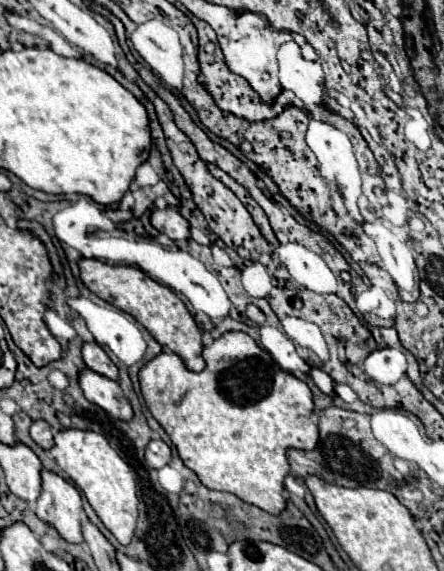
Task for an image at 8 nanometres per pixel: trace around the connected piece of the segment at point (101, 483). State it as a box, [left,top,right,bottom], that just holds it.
[50,429,138,545]

